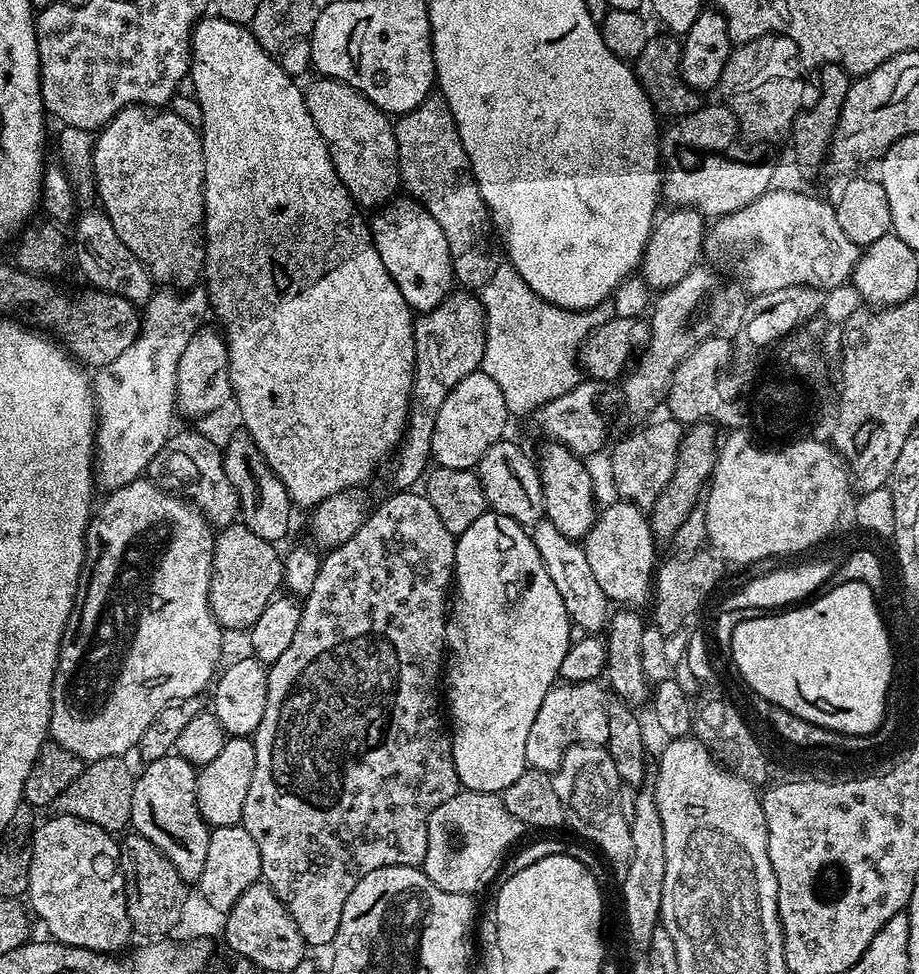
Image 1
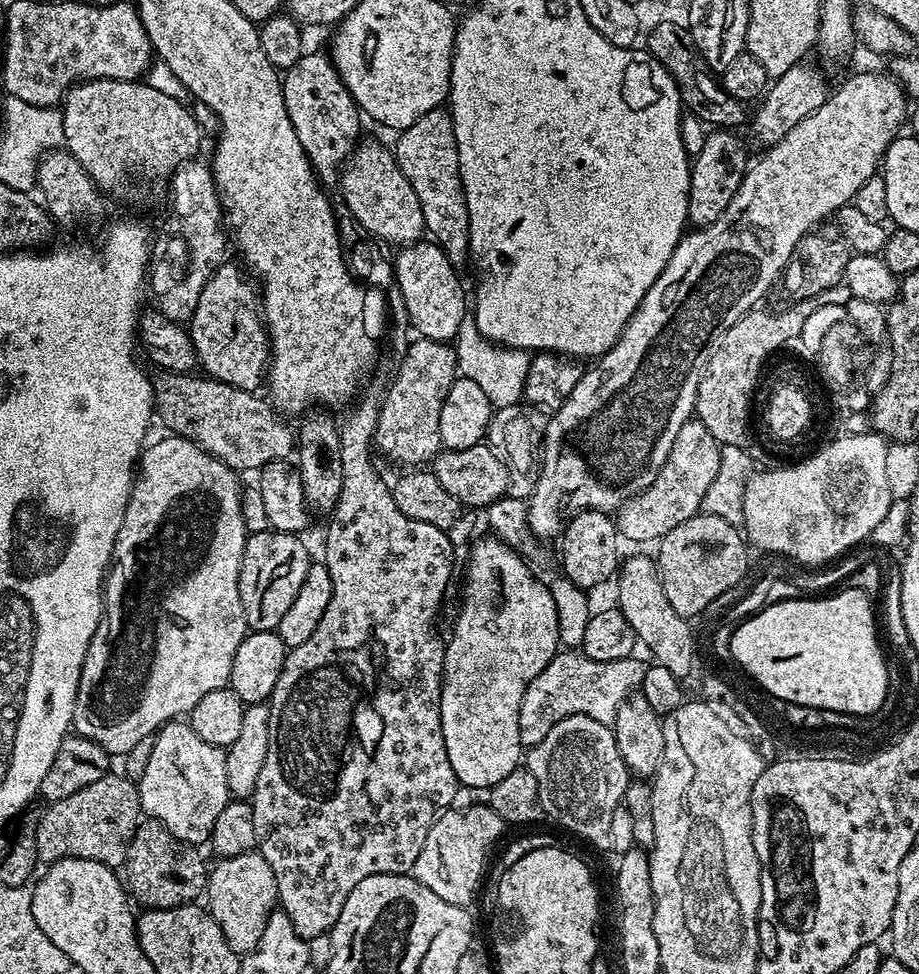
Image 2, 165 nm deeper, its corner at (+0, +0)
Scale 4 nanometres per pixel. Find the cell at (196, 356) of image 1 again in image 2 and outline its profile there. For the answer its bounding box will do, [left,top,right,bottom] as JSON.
[187,263,270,392]

